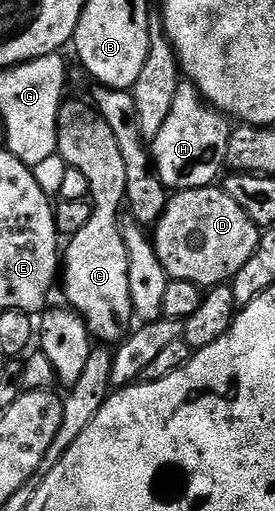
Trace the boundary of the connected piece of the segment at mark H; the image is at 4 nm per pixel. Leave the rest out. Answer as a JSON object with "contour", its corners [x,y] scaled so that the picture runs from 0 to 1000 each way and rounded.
{"contour":[[[684,157],[651,159],[640,172],[640,196],[625,196],[625,213],[611,219],[611,235],[596,235],[596,250],[582,250],[575,264],[553,272],[560,335],[575,339],[582,352],[604,362],[607,374],[724,372],[745,364],[782,362],[822,325],[840,252],[844,239],[825,225],[767,207],[738,192],[735,182]]]}

